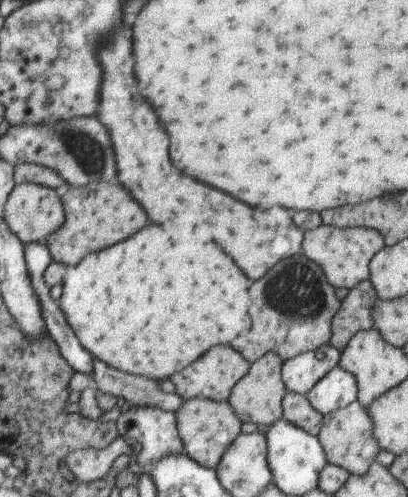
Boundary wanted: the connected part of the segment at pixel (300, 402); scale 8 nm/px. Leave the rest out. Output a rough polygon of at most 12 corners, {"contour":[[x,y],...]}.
{"contour":[[287,393],[285,421],[317,435],[323,415],[303,394]]}

